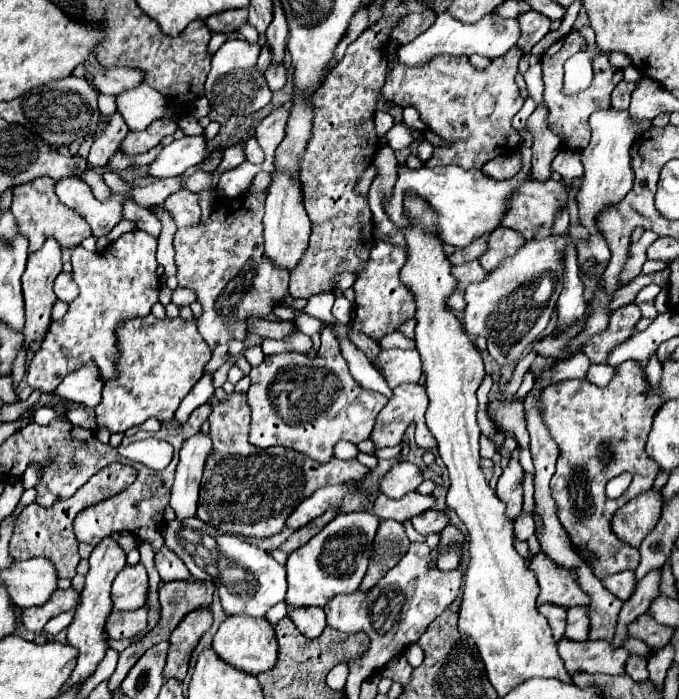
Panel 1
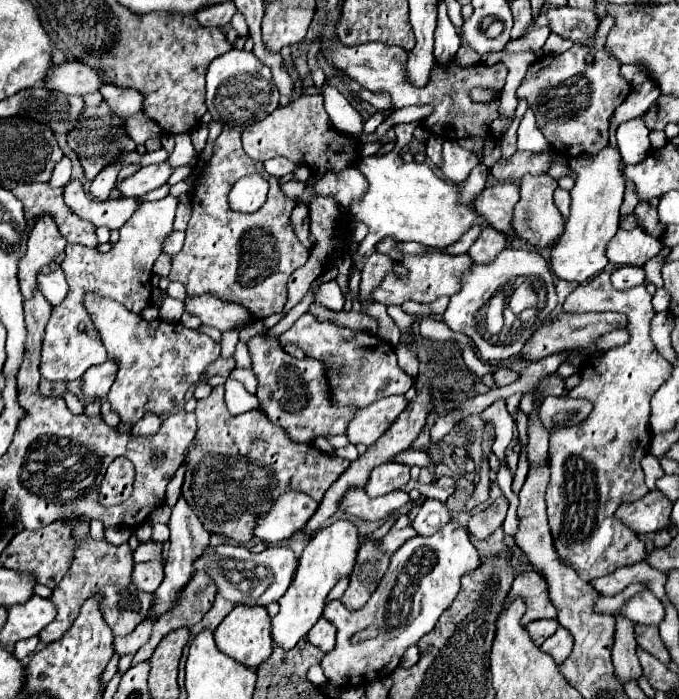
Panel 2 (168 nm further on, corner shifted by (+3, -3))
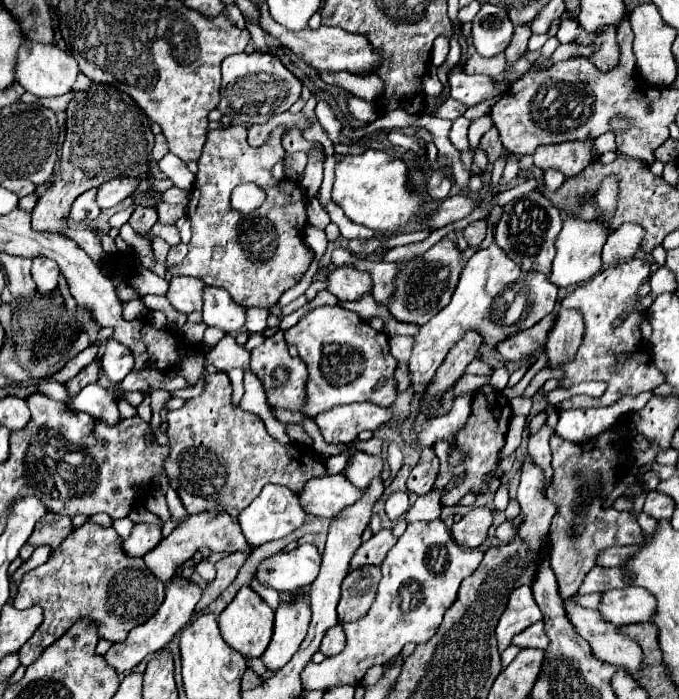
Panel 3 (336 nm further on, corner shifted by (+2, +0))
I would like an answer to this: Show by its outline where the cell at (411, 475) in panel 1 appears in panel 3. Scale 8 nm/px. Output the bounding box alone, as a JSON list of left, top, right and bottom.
[344,451,384,489]

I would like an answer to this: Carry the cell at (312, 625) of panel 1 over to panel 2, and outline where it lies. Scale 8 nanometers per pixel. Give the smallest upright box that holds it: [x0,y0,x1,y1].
[307,618,335,652]

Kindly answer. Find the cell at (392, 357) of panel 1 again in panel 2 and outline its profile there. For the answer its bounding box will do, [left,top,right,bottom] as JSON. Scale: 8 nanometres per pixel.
[279,314,415,408]

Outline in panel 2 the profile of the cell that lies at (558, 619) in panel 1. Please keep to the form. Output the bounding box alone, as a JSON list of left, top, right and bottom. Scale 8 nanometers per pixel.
[527,618,559,646]

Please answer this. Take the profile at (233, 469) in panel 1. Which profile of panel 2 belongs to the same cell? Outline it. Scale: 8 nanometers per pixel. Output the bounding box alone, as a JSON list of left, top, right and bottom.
[183,386,351,544]

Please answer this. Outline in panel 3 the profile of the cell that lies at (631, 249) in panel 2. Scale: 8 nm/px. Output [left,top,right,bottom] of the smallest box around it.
[602,223,644,265]

